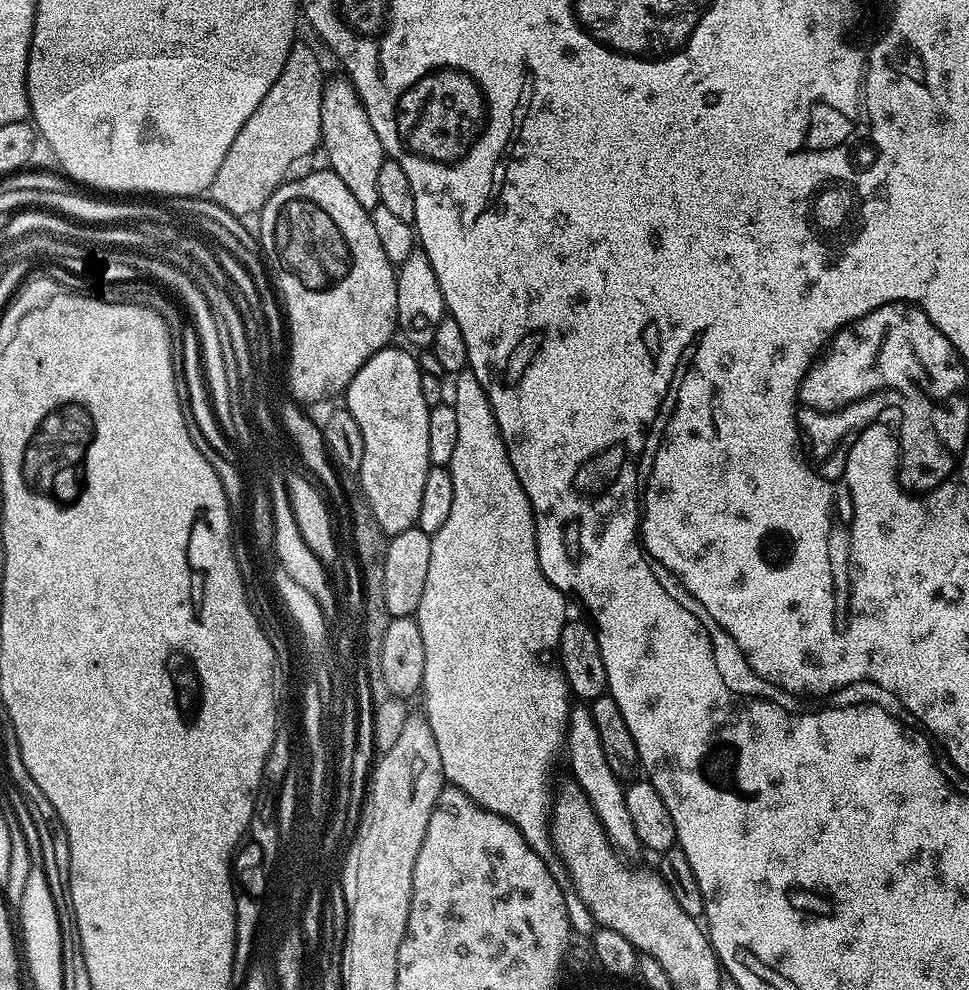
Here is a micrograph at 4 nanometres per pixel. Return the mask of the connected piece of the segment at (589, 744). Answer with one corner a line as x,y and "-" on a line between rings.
573,707
568,713
568,731
566,733
568,764
572,767
573,774
571,777
584,791
590,804
594,806
594,812
598,814
609,840
617,849
628,854
627,852
632,852
635,848
639,849
641,842
634,834
634,821
626,810
625,785
606,763
606,753
602,751
602,742
598,739
598,726
594,726
591,707
576,707

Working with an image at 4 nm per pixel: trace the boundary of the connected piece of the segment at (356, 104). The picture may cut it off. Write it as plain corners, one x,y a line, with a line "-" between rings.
329,79
322,94
322,130
320,143
330,154
330,170
342,178
342,183
354,194
357,202
369,210
380,204
378,198
378,170
386,158
382,142
378,142
378,134
374,134
374,126
370,126
370,118
360,101
358,90
351,80

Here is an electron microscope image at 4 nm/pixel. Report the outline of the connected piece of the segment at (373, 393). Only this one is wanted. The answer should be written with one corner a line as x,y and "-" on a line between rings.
389,346
378,350
354,374
346,389
346,407
350,414
354,414
354,422
358,422
358,430
362,430
362,466
358,473
360,485
368,505
372,507
371,519
381,527
390,538
416,527
418,509
422,507
422,489
426,482
426,474
430,467
428,451
430,442
426,442
429,435
428,421
429,405
426,398
422,398
422,382
420,362
415,355
407,352
409,349

